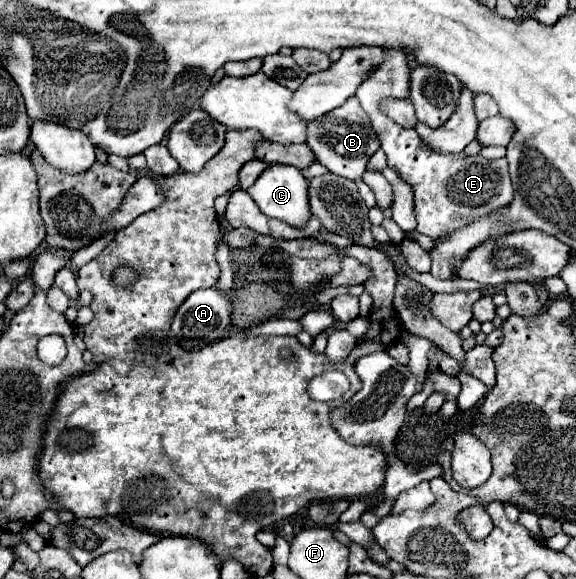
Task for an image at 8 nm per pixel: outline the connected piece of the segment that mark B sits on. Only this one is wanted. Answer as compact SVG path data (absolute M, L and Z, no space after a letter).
M353 96L341 108L311 120L307 126L307 146L313 150L319 164L337 176L359 180L365 172L369 158L379 150L379 138L371 128L367 112L361 108L359 100Z

